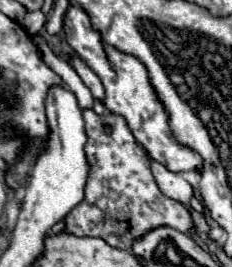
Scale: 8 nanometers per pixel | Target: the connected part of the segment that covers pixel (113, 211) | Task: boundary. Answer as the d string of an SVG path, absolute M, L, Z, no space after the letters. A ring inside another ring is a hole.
M91 109L83 111L87 123L87 159L91 163L91 175L85 189L85 201L77 205L65 217L63 232L77 237L101 237L109 245L117 249L131 249L131 243L143 233L167 225L177 231L189 233L193 231L193 219L189 211L165 197L149 169L147 175L147 155L137 145L133 133L129 131L125 119L121 115L95 115ZM103 125L111 125L111 133L103 131Z

